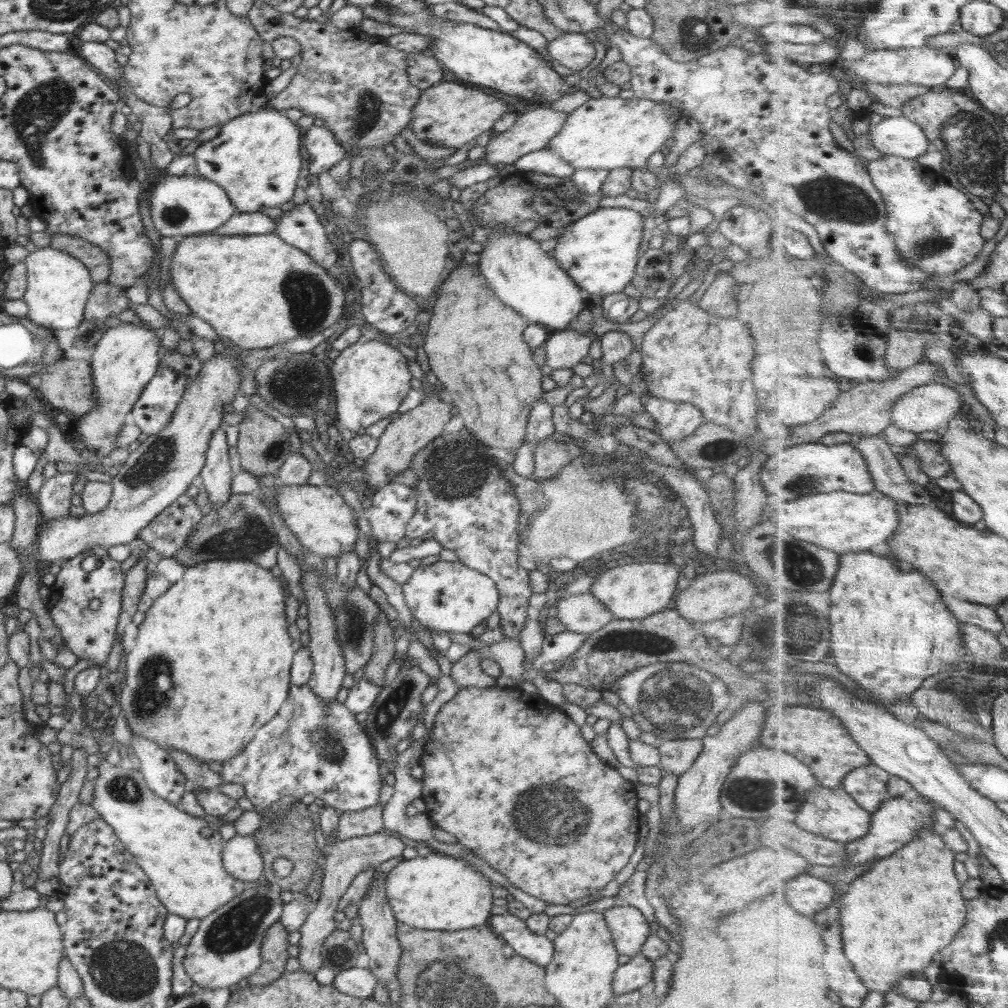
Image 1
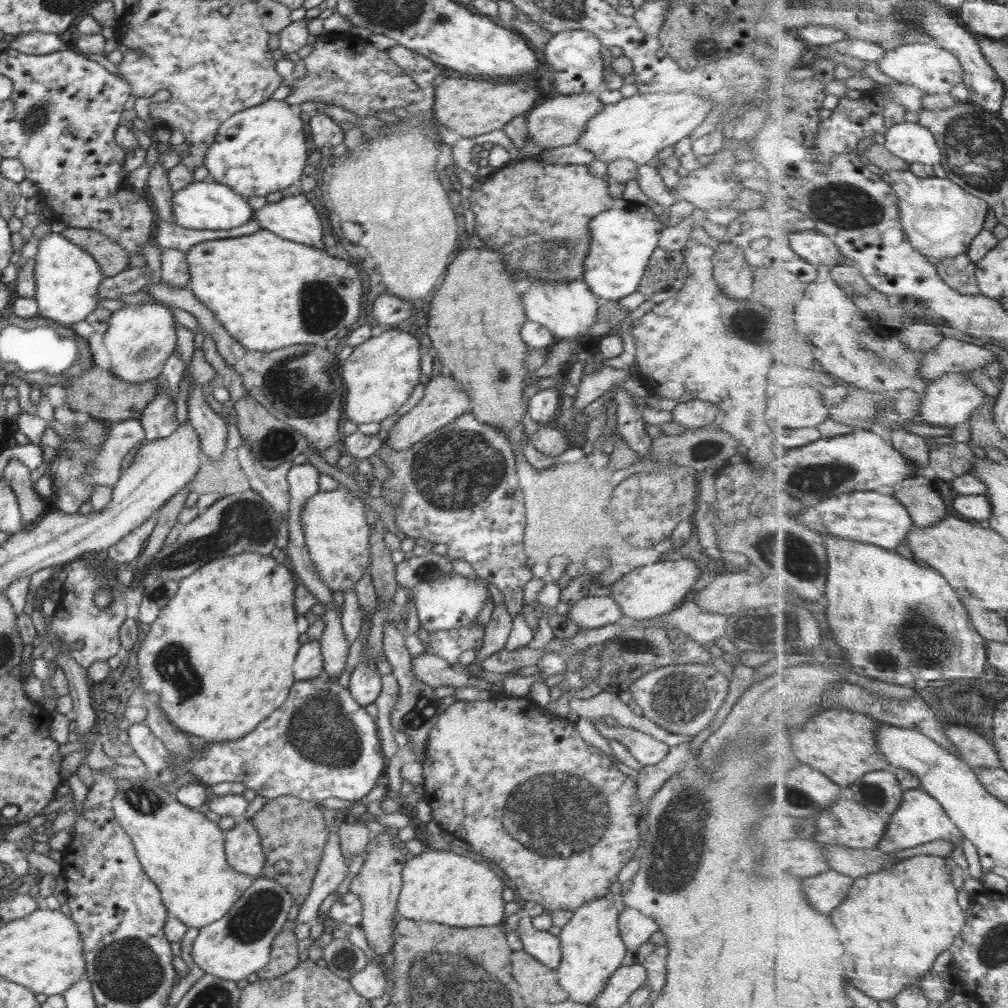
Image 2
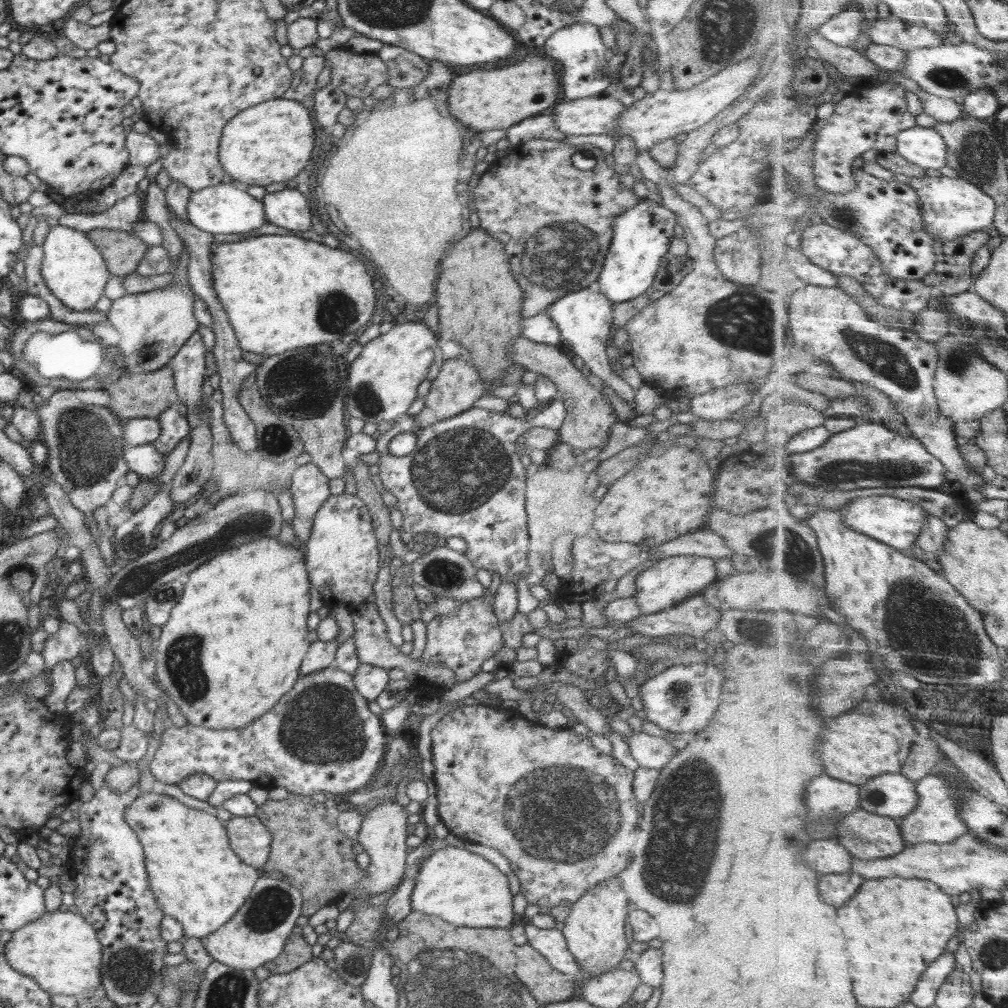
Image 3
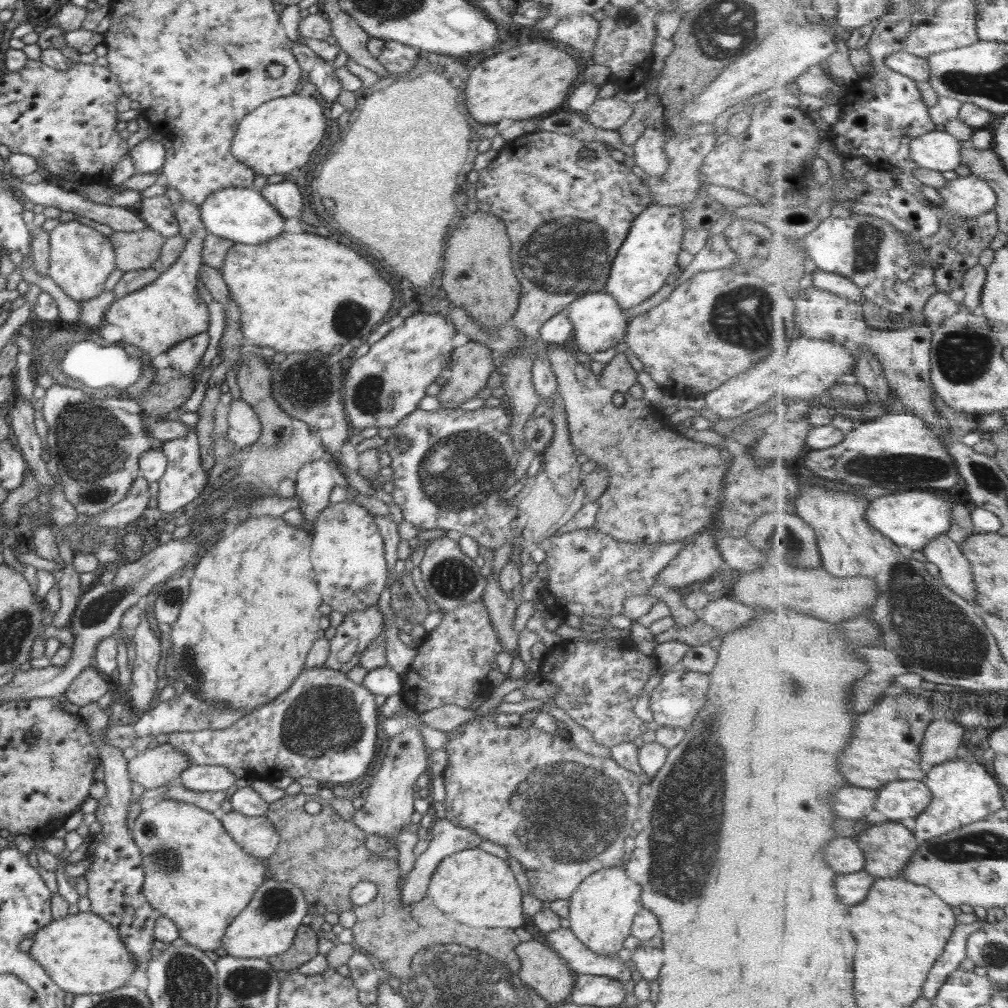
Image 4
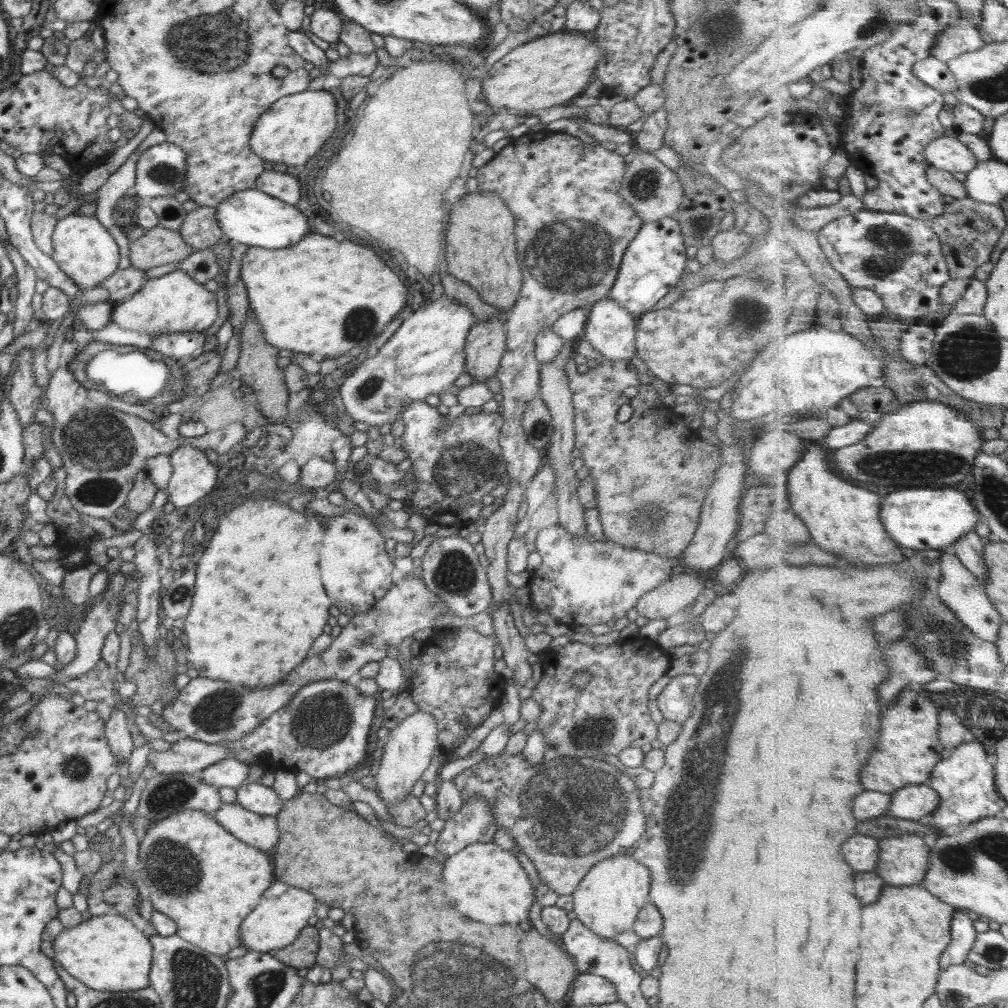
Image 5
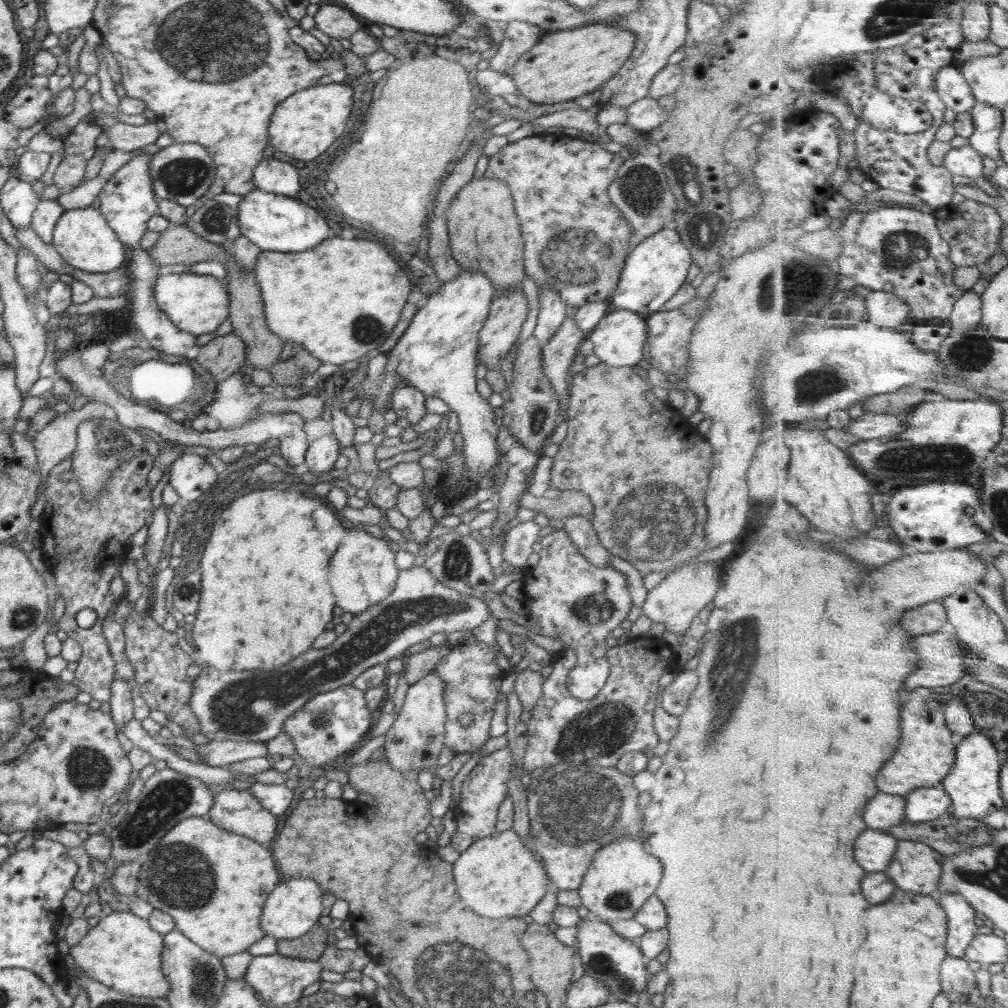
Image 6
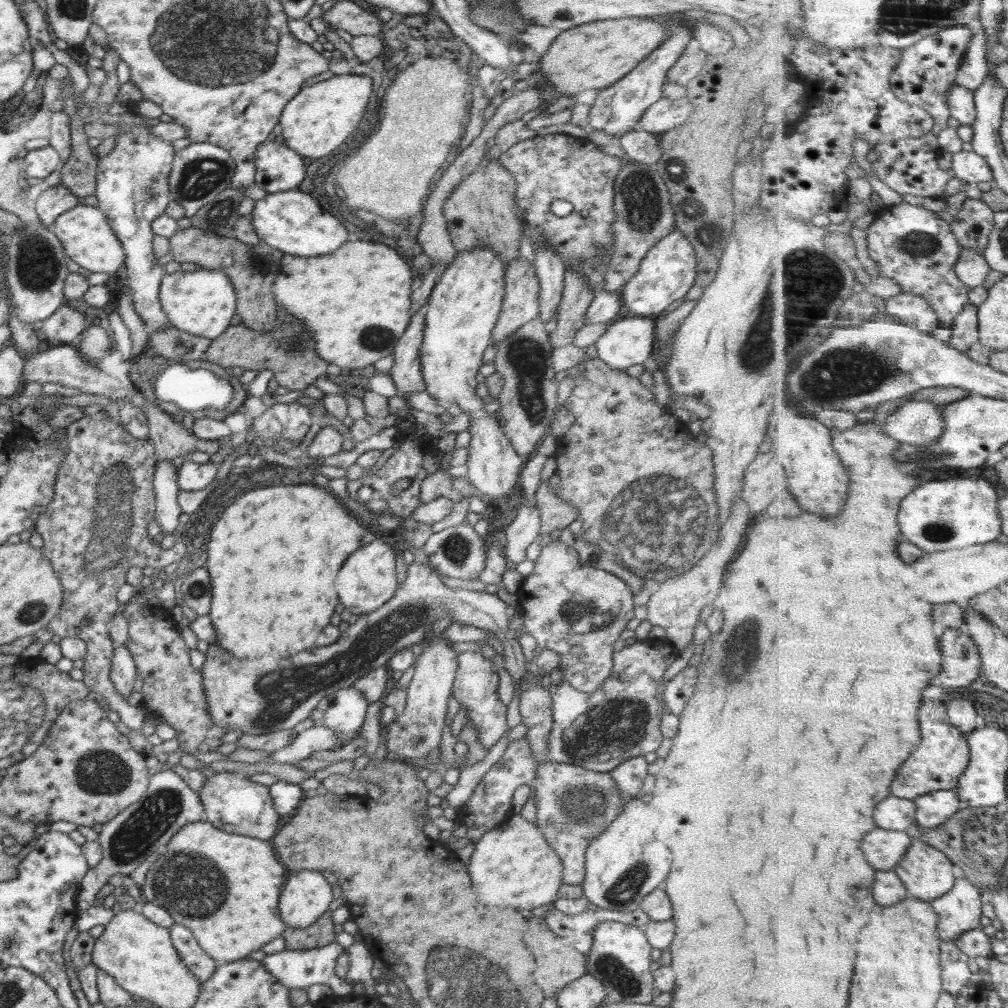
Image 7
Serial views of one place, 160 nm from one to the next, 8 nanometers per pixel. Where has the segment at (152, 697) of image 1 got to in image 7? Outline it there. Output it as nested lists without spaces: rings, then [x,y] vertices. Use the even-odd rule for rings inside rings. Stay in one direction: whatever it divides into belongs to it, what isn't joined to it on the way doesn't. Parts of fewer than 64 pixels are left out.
[[[312,482],[271,486],[270,488],[262,488],[262,490],[254,490],[254,492],[248,491],[224,510],[222,517],[211,529],[212,538],[207,543],[208,557],[204,564],[212,580],[212,606],[210,606],[209,617],[216,632],[216,644],[224,648],[224,651],[228,651],[230,655],[241,660],[265,656],[280,659],[289,658],[292,654],[315,647],[316,639],[322,632],[322,628],[330,624],[330,618],[334,616],[334,608],[340,604],[336,590],[334,590],[334,574],[338,574],[340,564],[344,564],[344,560],[352,552],[356,552],[356,550],[361,549],[361,546],[366,546],[376,539],[376,535],[370,532],[369,525],[354,519],[352,513],[348,513],[347,510],[333,492]]]

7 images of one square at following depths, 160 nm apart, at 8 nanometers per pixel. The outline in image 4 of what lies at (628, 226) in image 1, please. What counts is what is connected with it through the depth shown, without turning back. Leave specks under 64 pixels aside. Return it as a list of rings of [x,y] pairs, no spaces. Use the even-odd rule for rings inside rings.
[[[651,203],[632,222],[632,228],[620,246],[605,282],[605,292],[615,298],[623,311],[642,304],[657,293],[676,268],[678,254],[683,250],[681,245],[685,228],[682,216],[679,206],[654,206]]]

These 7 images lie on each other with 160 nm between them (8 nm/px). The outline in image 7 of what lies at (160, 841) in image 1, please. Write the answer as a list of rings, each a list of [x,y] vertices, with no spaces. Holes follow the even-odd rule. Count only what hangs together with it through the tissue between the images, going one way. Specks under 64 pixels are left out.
[[[208,821],[185,824],[164,847],[164,852],[147,870],[141,893],[147,902],[171,914],[173,922],[189,929],[204,952],[219,963],[231,963],[260,950],[288,928],[281,919],[278,898],[284,886],[286,869],[276,860],[272,844],[248,835],[232,834]]]

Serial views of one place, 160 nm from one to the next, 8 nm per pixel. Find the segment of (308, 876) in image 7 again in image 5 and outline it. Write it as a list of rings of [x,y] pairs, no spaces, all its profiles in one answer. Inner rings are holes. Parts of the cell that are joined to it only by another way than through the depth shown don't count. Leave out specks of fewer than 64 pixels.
[[[274,880],[272,886],[262,894],[260,904],[240,924],[241,945],[249,951],[268,953],[292,944],[304,926],[308,925],[308,918],[316,914],[316,902],[311,892]]]

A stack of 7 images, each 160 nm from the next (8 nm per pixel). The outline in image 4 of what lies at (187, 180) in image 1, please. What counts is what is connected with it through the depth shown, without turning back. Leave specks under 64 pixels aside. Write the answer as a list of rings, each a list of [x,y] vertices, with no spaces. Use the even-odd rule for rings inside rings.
[[[232,187],[218,190],[199,207],[200,219],[208,233],[231,240],[234,243],[258,245],[270,242],[284,233],[286,219],[268,203],[260,191],[251,188]]]

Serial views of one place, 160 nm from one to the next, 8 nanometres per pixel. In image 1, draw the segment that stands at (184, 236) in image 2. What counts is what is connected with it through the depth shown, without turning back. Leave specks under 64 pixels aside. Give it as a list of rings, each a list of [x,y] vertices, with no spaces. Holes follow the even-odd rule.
[[[261,212],[237,213],[222,227],[208,234],[216,236],[250,236],[260,234],[274,234],[274,220]]]

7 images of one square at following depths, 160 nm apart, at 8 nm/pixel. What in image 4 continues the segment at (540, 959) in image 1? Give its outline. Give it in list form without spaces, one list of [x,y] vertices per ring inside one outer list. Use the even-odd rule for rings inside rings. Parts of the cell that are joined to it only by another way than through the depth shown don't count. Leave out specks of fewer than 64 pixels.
[[[558,928],[544,934],[544,942],[558,953],[566,962],[565,965],[574,974],[590,974],[597,977],[610,977],[626,984],[636,976],[628,966],[614,956],[600,956],[592,952],[578,940],[570,928]]]

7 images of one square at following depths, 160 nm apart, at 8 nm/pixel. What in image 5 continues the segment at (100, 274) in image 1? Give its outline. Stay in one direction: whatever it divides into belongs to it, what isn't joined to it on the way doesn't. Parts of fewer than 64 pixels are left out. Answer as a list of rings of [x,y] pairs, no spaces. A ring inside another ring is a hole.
[[[157,225],[138,240],[130,242],[130,262],[132,267],[147,271],[154,266],[180,262],[194,249],[184,243],[180,232]]]

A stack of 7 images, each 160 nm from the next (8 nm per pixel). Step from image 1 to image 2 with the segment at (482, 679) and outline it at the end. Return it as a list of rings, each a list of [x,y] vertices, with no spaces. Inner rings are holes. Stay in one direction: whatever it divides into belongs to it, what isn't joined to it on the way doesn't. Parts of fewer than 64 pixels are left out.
[[[505,603],[495,605],[490,621],[484,628],[484,644],[476,653],[476,663],[468,666],[466,674],[470,677],[481,678],[481,663],[492,654],[505,649],[514,623],[515,620],[509,616]]]

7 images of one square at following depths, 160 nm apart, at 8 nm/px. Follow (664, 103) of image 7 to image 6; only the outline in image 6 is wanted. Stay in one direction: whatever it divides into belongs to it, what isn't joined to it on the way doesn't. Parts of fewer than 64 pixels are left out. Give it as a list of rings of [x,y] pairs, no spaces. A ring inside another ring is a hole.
[[[649,96],[627,106],[626,112],[626,123],[638,131],[649,131],[660,126],[670,116],[670,110],[666,110],[659,105],[656,98]]]

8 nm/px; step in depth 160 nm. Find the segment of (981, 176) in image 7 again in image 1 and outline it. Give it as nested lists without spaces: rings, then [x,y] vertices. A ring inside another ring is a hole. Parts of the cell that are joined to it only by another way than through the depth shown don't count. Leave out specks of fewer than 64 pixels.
[[[906,115],[886,117],[871,128],[873,145],[886,155],[917,159],[926,154],[933,142],[926,136],[923,126]]]

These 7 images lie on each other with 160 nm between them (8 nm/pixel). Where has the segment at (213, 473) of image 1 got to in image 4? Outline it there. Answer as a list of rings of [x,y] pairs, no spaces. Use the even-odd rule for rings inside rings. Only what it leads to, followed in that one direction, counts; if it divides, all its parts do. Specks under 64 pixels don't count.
[[[203,332],[171,346],[164,352],[168,357],[170,367],[179,370],[182,374],[191,374],[204,356],[208,341],[208,333]]]

